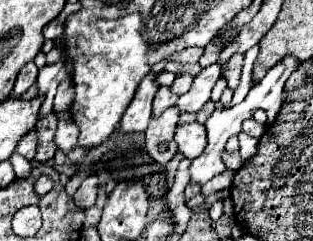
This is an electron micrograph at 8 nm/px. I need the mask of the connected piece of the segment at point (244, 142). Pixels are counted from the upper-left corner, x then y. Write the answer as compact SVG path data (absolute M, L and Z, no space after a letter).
M239 133L237 137L239 137L239 155L241 155L241 159L245 161L247 157L253 157L253 153L257 149L257 139L249 137L247 133Z

